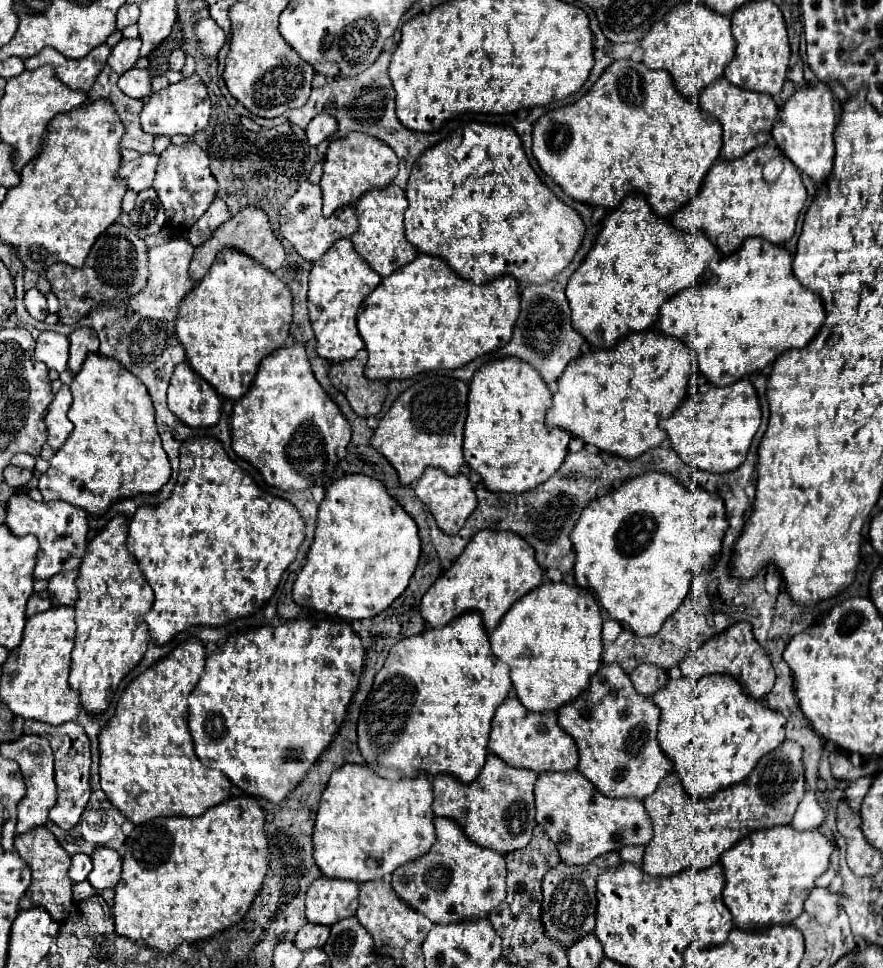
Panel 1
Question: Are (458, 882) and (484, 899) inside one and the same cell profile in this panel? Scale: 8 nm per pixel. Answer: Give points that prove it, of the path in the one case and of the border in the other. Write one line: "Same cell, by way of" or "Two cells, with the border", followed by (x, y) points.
Same cell, by way of (471, 880)

